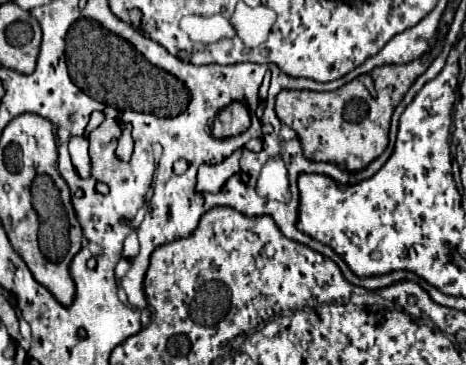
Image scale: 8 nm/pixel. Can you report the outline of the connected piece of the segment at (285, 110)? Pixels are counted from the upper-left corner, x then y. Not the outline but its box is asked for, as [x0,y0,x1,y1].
[275,53,431,173]

